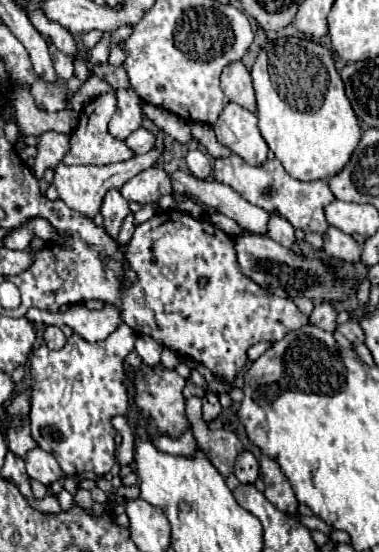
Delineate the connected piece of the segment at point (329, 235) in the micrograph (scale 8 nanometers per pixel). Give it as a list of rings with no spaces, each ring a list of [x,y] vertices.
[[[328,227],[324,233],[324,251],[326,255],[342,261],[358,261],[360,259],[360,245],[346,233],[336,227]]]

